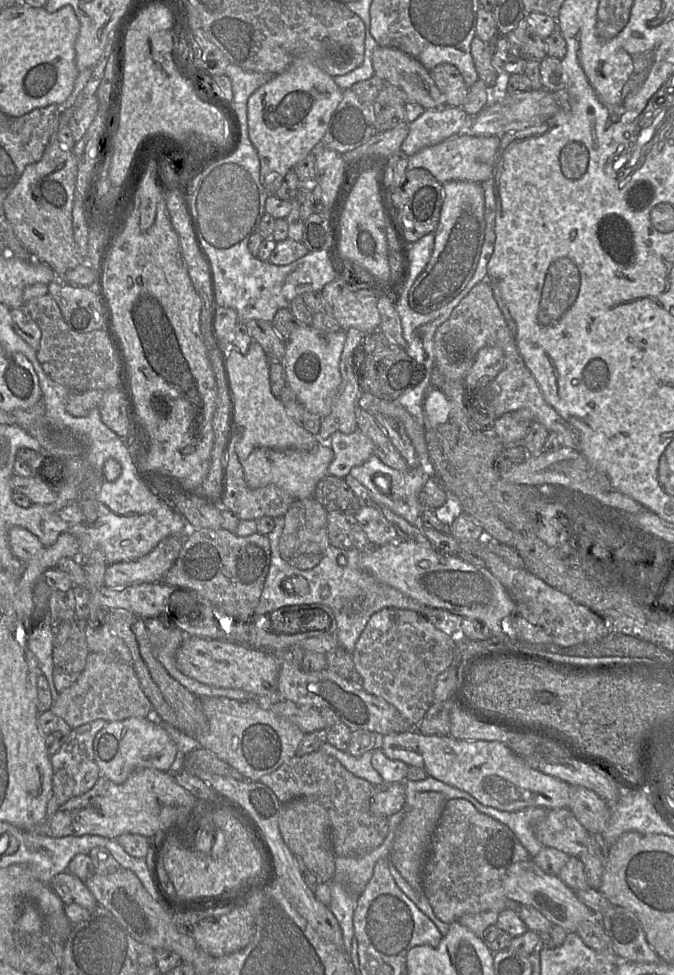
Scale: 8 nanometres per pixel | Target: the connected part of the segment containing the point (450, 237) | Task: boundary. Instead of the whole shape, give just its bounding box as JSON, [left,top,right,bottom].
[408,181,485,314]

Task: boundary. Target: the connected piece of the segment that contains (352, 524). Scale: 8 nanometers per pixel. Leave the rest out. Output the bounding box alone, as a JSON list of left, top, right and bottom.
[327,511,371,550]

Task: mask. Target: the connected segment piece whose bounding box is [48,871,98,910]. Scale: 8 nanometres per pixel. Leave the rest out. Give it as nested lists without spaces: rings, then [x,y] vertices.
[[[69,871],[54,876],[48,885],[50,885],[65,905],[78,904],[88,910],[98,905],[97,900],[86,884]]]

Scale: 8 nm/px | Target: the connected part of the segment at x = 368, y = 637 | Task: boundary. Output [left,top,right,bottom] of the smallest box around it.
[351,608,457,726]

